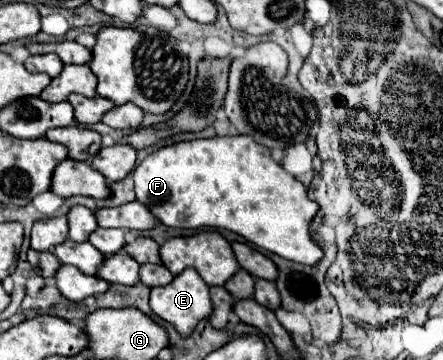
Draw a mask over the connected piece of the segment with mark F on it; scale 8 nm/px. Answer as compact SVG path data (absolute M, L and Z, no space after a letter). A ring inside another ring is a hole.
M215 136L189 142L175 142L151 152L135 170L135 194L141 204L149 208L165 226L173 228L225 228L241 234L251 244L275 252L287 260L301 264L315 264L323 252L309 234L309 224L319 206L309 200L305 186L287 174L281 164L271 158L267 146L255 142L251 136Z

